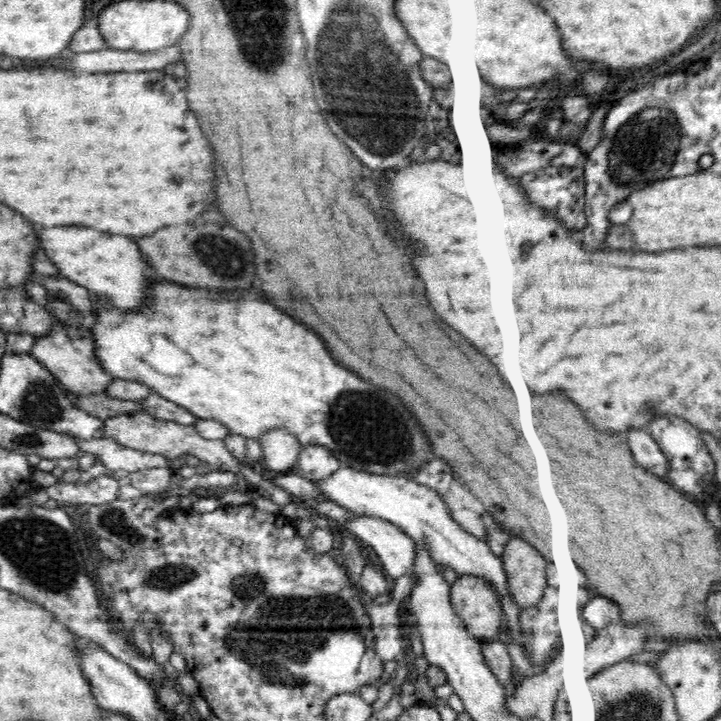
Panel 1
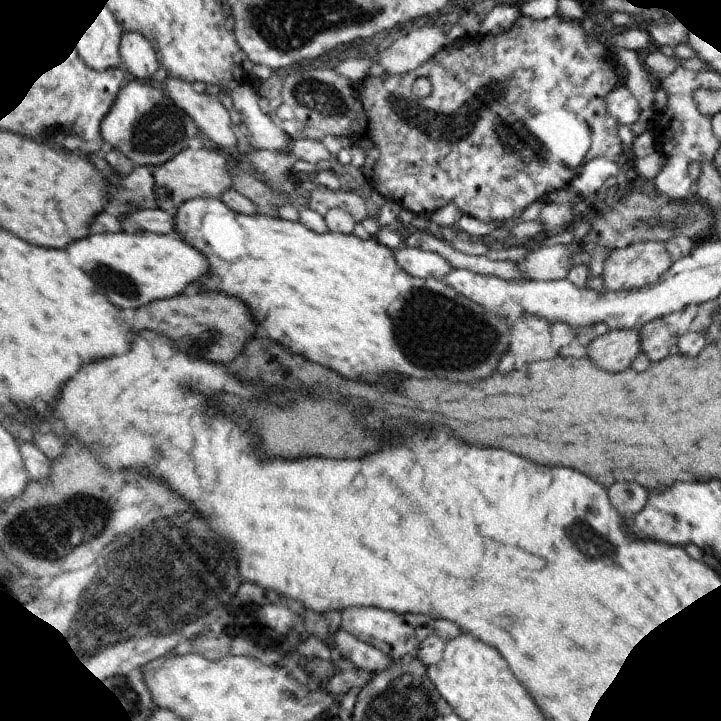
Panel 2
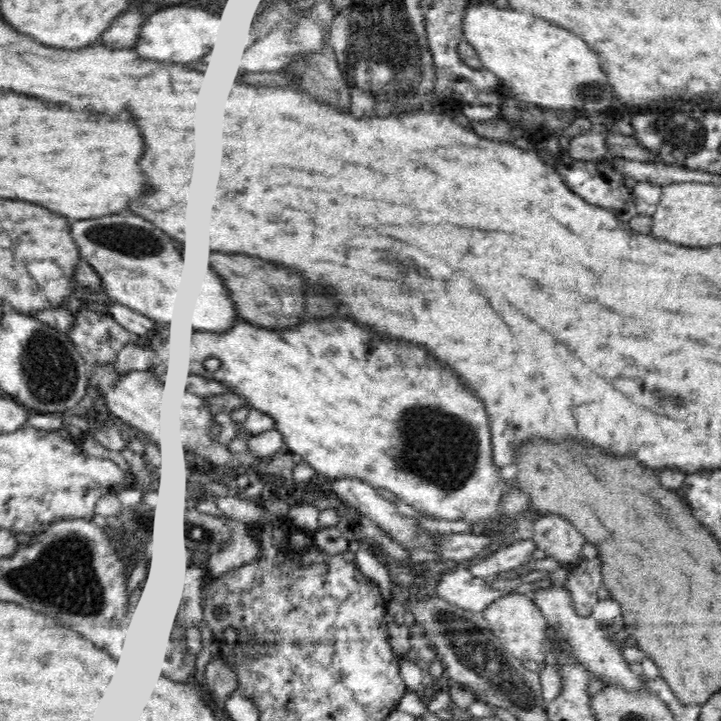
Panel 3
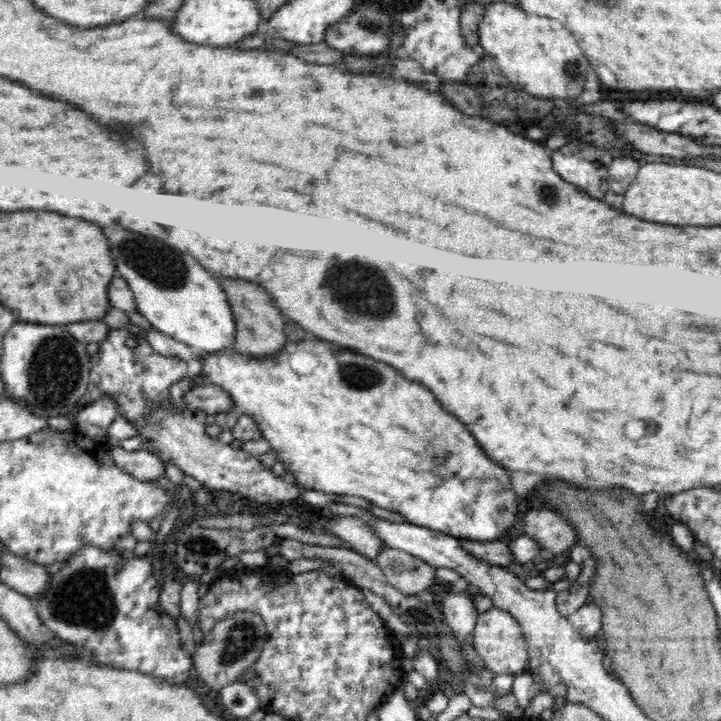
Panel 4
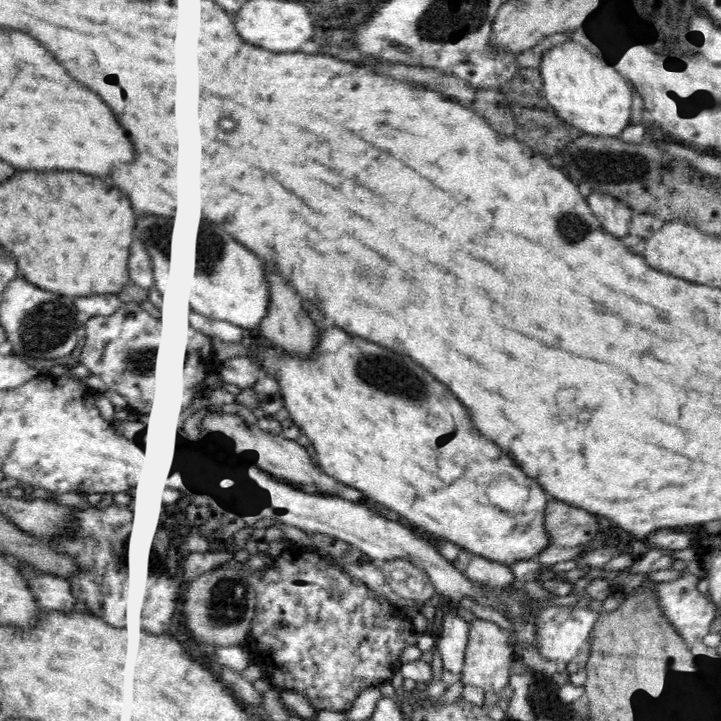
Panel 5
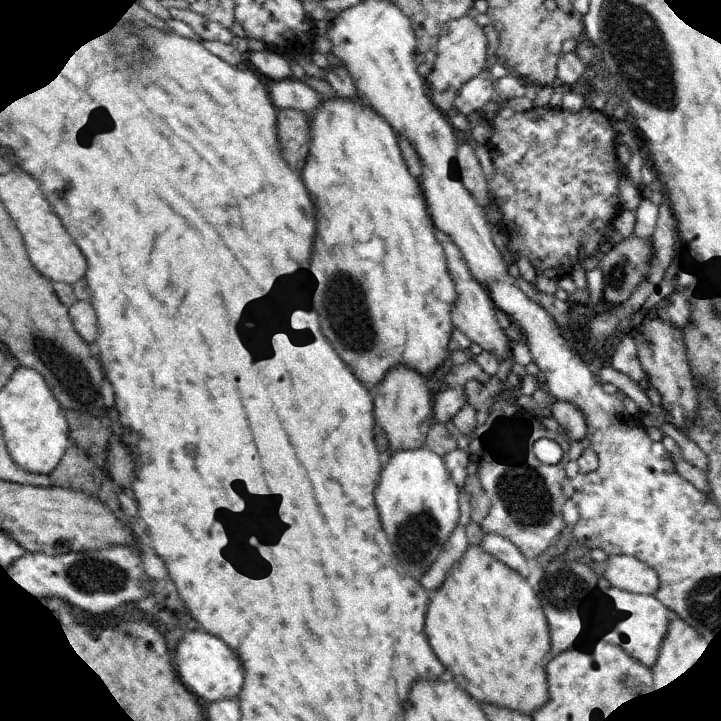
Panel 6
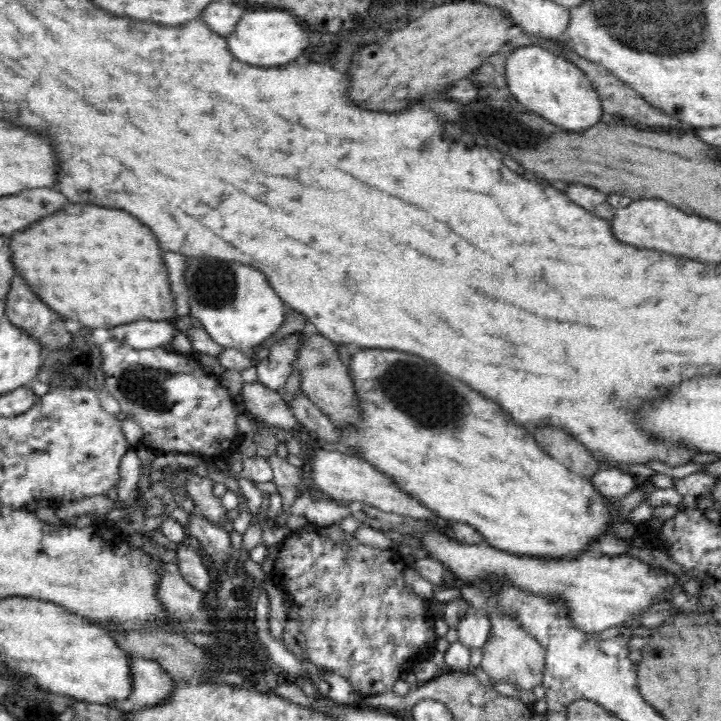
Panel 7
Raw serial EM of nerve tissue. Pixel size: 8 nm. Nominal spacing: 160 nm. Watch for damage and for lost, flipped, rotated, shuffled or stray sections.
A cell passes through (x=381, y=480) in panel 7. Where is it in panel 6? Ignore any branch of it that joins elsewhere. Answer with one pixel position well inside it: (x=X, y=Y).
(x=472, y=313)

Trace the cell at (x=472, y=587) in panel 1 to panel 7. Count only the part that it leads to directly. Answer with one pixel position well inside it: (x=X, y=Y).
(x=511, y=655)

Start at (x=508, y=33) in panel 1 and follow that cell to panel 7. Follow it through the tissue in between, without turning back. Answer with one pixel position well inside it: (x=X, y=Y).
(x=549, y=85)

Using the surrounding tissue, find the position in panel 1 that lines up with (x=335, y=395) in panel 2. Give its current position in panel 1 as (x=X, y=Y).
(x=360, y=311)

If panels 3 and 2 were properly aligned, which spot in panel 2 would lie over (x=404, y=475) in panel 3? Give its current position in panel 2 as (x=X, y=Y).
(x=457, y=307)

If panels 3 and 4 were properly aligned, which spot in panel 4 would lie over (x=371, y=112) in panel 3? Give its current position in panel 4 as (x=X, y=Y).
(x=361, y=89)

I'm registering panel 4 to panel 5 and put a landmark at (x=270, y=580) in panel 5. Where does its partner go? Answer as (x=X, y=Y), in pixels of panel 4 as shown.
(x=277, y=604)

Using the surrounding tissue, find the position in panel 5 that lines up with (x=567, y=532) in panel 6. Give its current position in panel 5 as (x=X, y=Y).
(x=80, y=361)

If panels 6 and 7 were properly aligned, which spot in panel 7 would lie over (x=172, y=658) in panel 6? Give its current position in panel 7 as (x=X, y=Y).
(x=281, y=18)

